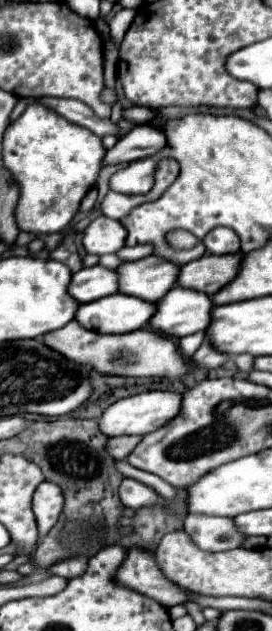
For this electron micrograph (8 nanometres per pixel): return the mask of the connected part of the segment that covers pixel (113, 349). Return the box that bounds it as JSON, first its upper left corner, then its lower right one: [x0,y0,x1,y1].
[43,320,187,378]

